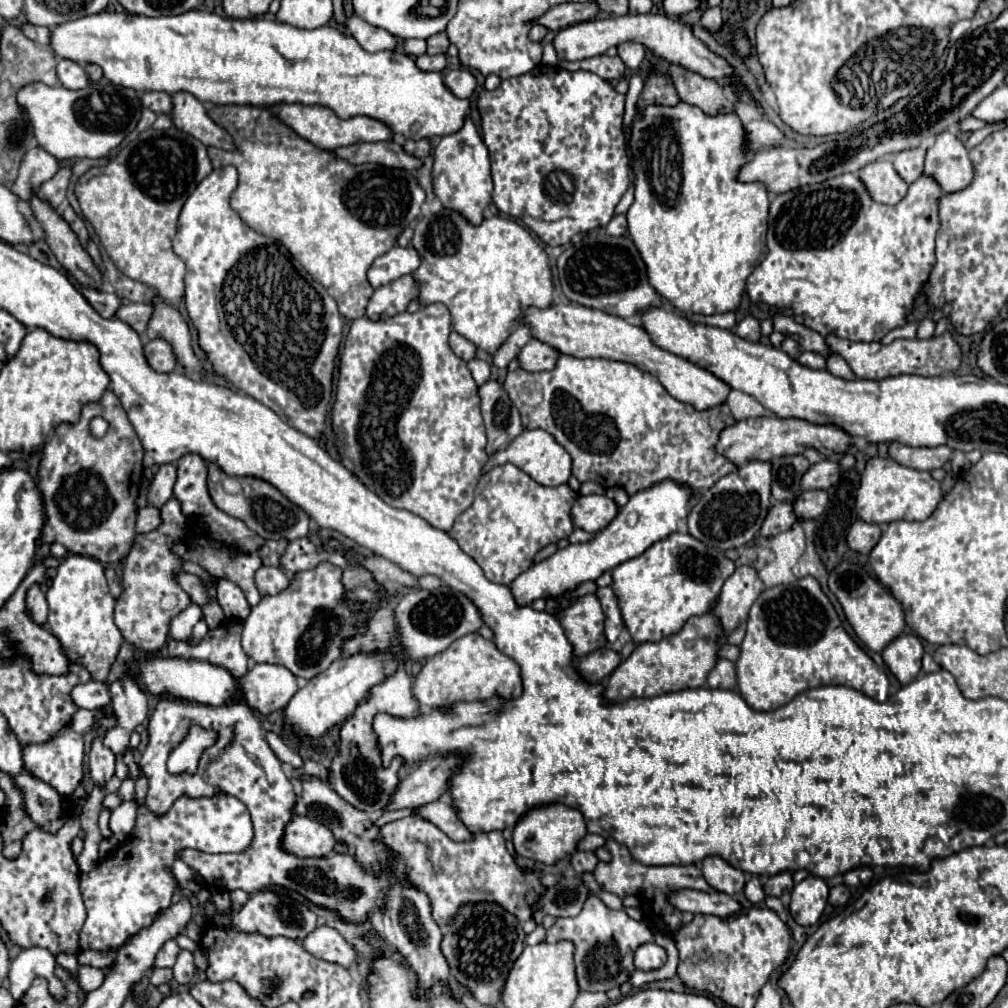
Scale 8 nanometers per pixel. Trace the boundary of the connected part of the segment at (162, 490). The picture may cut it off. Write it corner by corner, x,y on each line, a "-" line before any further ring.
160,465
158,473
154,475
150,489
148,489
148,505
160,509
172,497
174,483
176,483
176,467
174,465

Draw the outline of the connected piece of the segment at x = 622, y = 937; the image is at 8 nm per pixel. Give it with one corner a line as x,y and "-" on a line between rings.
590,895
580,915
556,919
556,923
548,929
546,943
556,943
562,939
576,945
574,961
580,991
608,991
628,981
630,973
634,971
634,951
640,945
654,941
654,933
646,923
628,917
626,911
612,911
600,901
600,897

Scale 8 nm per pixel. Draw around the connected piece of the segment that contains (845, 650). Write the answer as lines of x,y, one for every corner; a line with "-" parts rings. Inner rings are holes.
802,577
790,585
776,585
766,589
750,609
746,623
746,637
740,643
740,657
736,661
738,691
742,699
756,711
772,711
786,705
794,695
822,685
844,685
864,695
886,701
889,697
890,682
884,673
866,653
856,645
856,641
844,631
842,621
832,607
830,599
822,593
820,583
814,577

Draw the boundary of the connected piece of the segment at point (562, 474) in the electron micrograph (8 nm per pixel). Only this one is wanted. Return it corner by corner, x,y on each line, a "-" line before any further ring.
524,429
522,435
518,435
510,445
508,451
500,451
500,455
492,455
490,461
484,467
484,473
488,473
494,465
500,463
514,463
522,471
526,471
534,481
540,485
560,485
566,483
572,475
572,459
566,453
566,449
544,429

